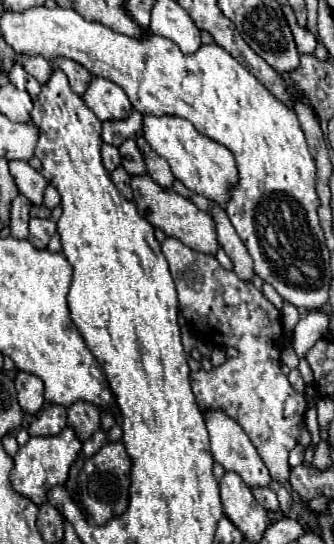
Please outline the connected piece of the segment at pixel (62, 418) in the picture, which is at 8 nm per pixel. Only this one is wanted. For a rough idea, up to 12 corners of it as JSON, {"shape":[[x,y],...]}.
{"shape":[[46,407],[30,435],[52,437],[66,427],[66,407]]}

